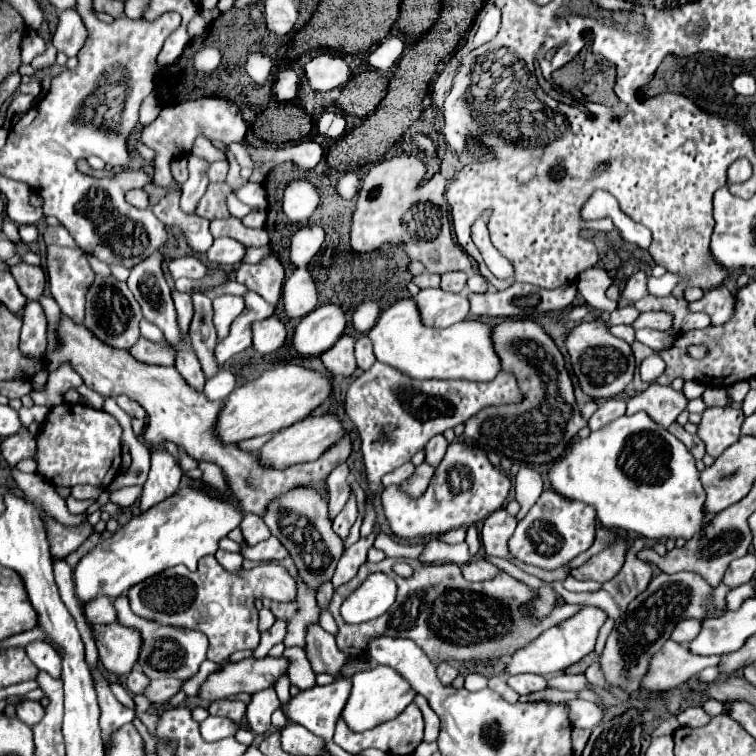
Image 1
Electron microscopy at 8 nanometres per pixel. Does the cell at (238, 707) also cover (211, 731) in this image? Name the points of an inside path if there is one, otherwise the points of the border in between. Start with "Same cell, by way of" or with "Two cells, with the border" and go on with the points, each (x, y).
Two cells, with the border (210, 715), (226, 718), (227, 720), (234, 722), (235, 724), (242, 724)

